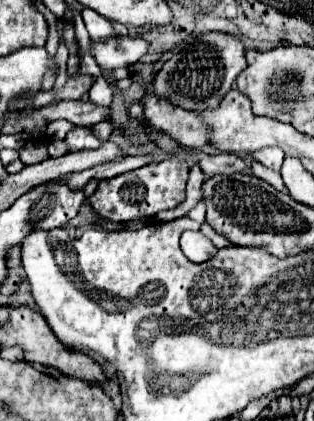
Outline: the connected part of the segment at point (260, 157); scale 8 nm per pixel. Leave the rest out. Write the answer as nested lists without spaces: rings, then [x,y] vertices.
[[[271,146],[271,148],[261,148],[257,152],[251,154],[255,162],[267,166],[267,168],[273,168],[273,170],[279,170],[281,164],[283,164],[283,150],[277,148],[277,146]]]

